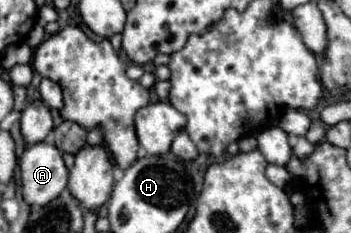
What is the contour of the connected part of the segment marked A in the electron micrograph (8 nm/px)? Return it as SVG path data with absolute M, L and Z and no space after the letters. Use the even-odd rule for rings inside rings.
M48 142L26 146L20 158L20 176L22 198L28 206L46 206L68 184L68 168L64 166L62 152Z

